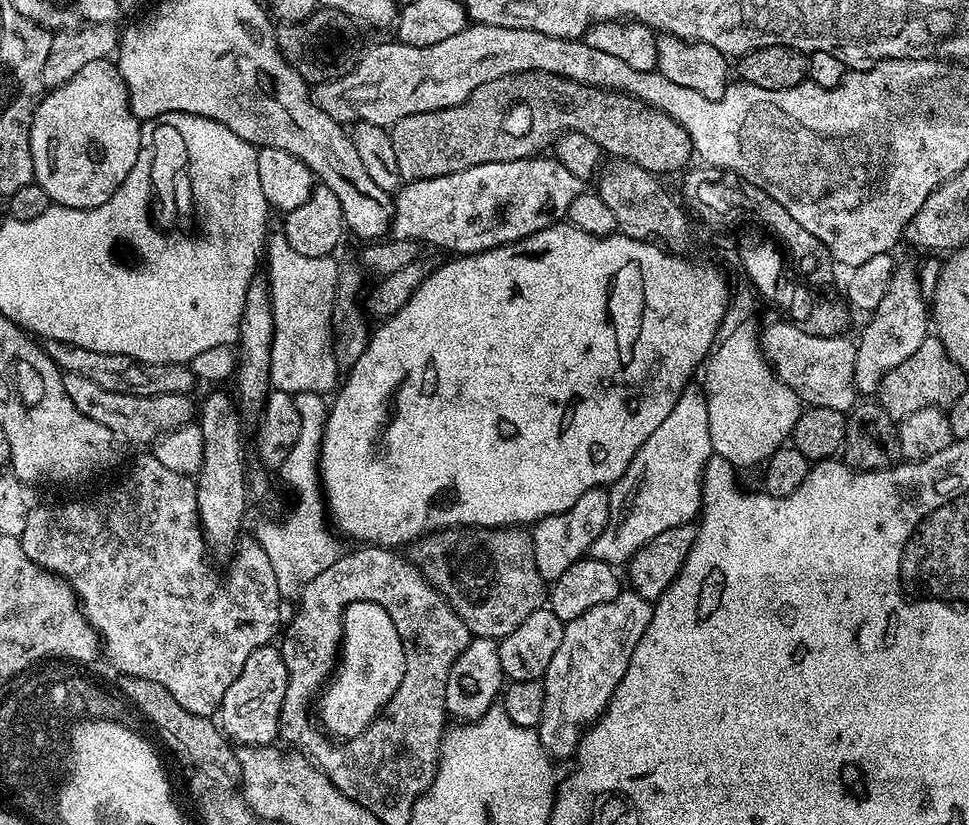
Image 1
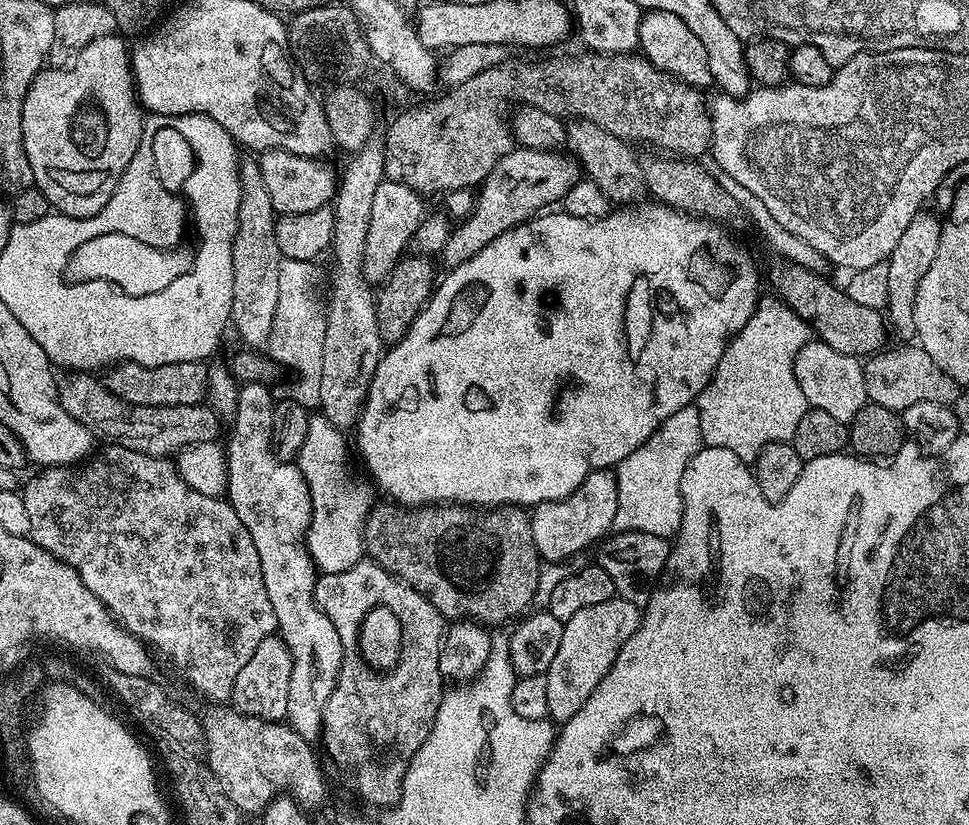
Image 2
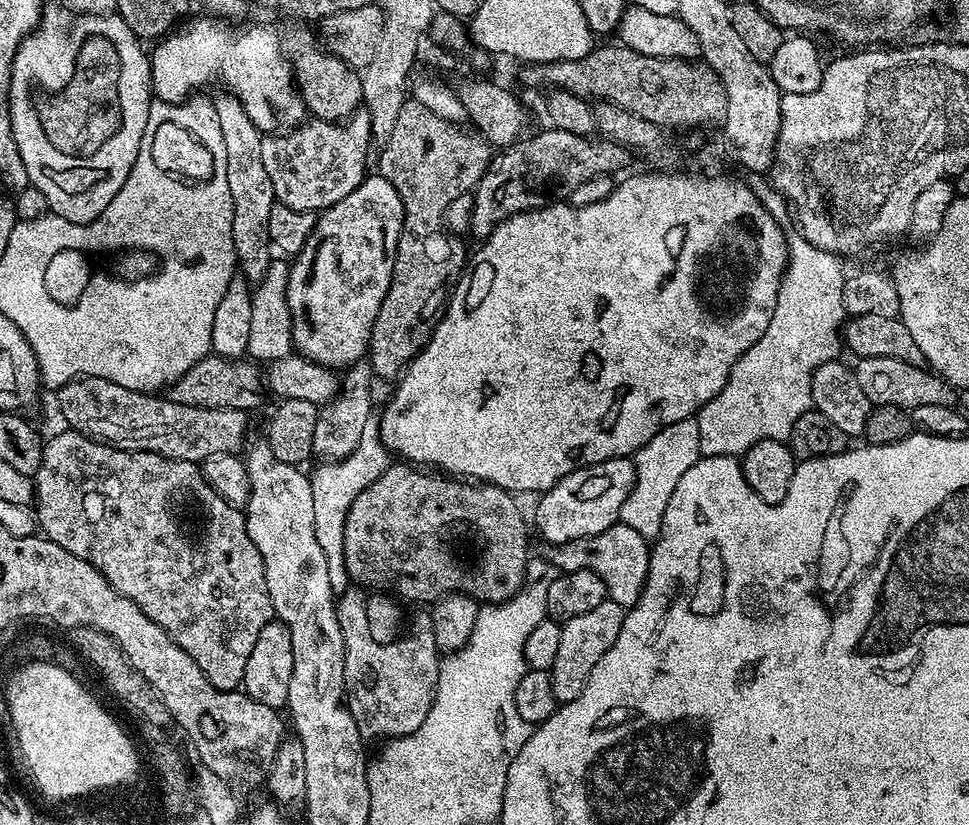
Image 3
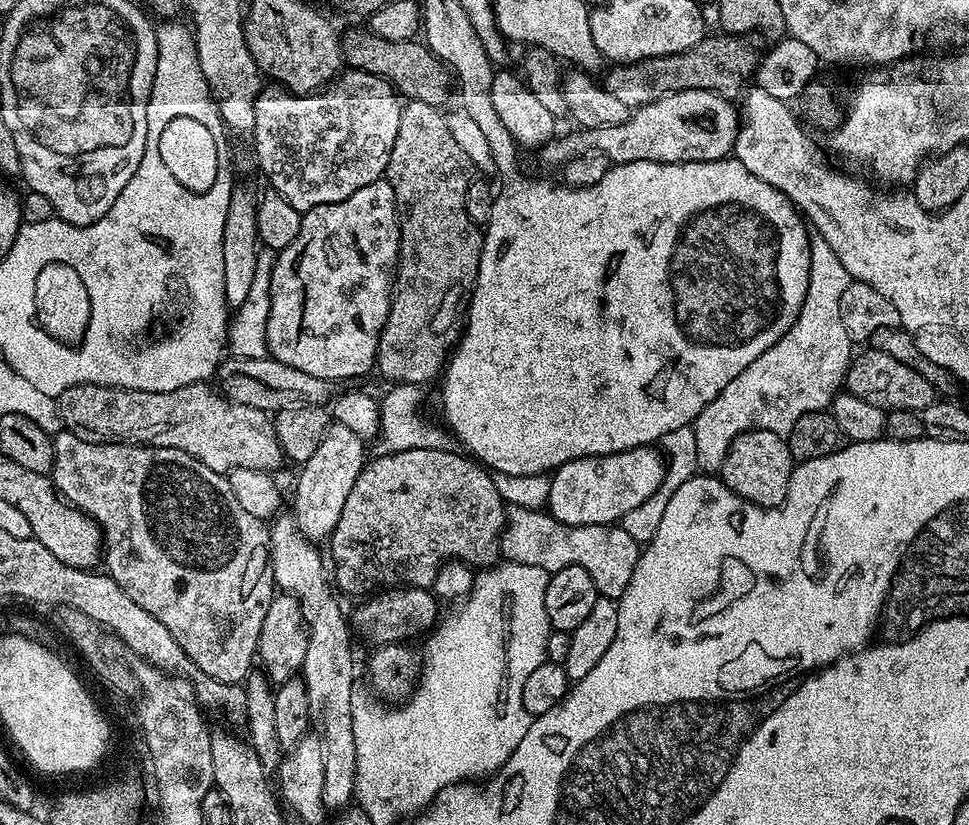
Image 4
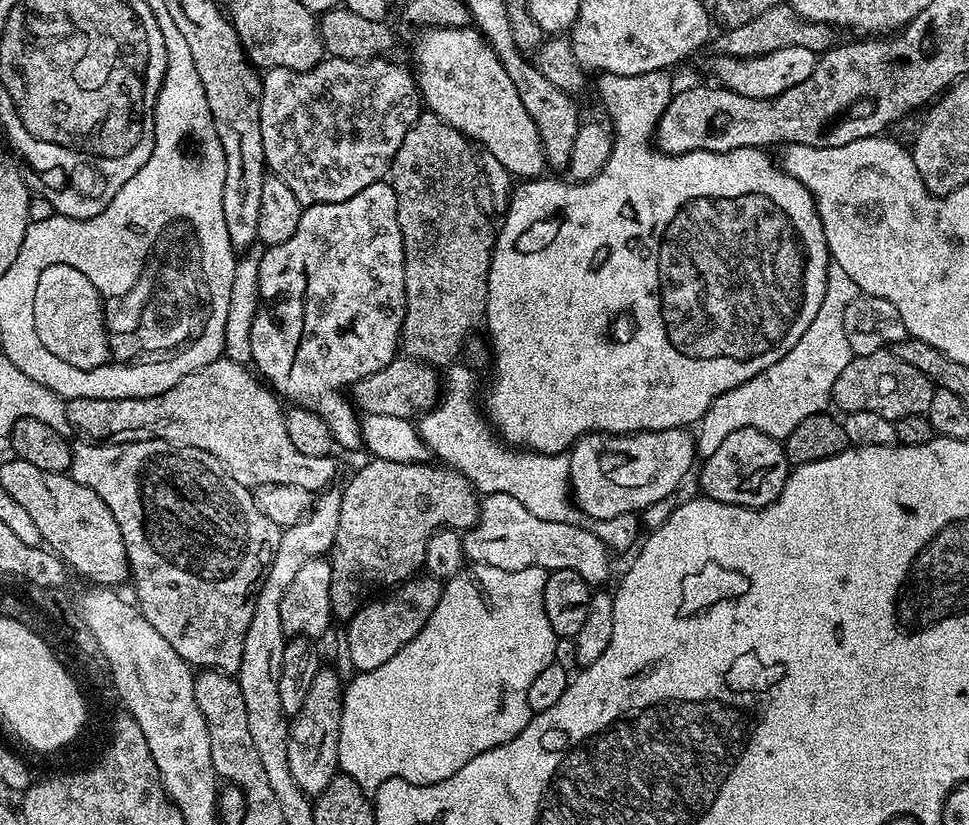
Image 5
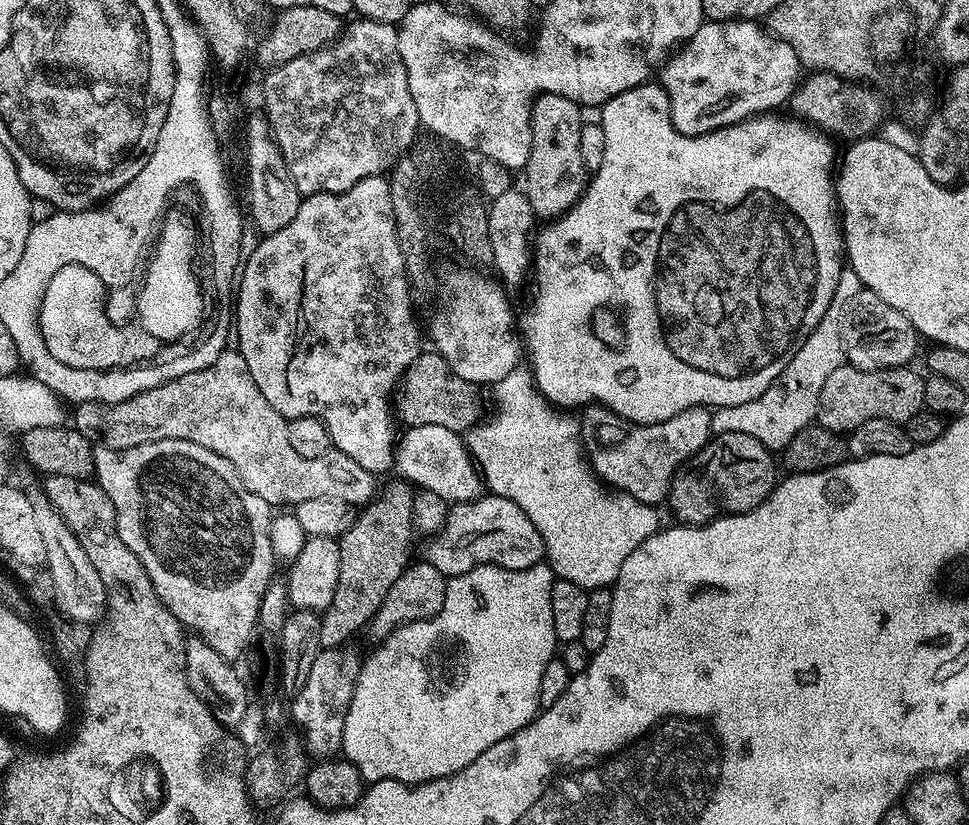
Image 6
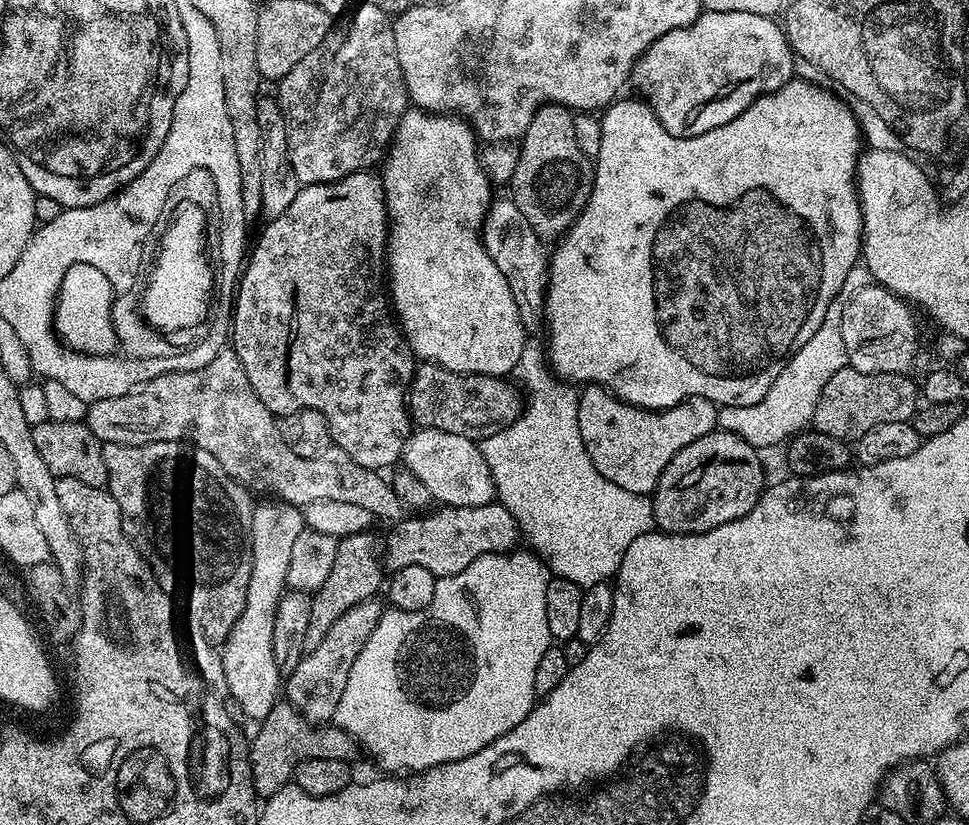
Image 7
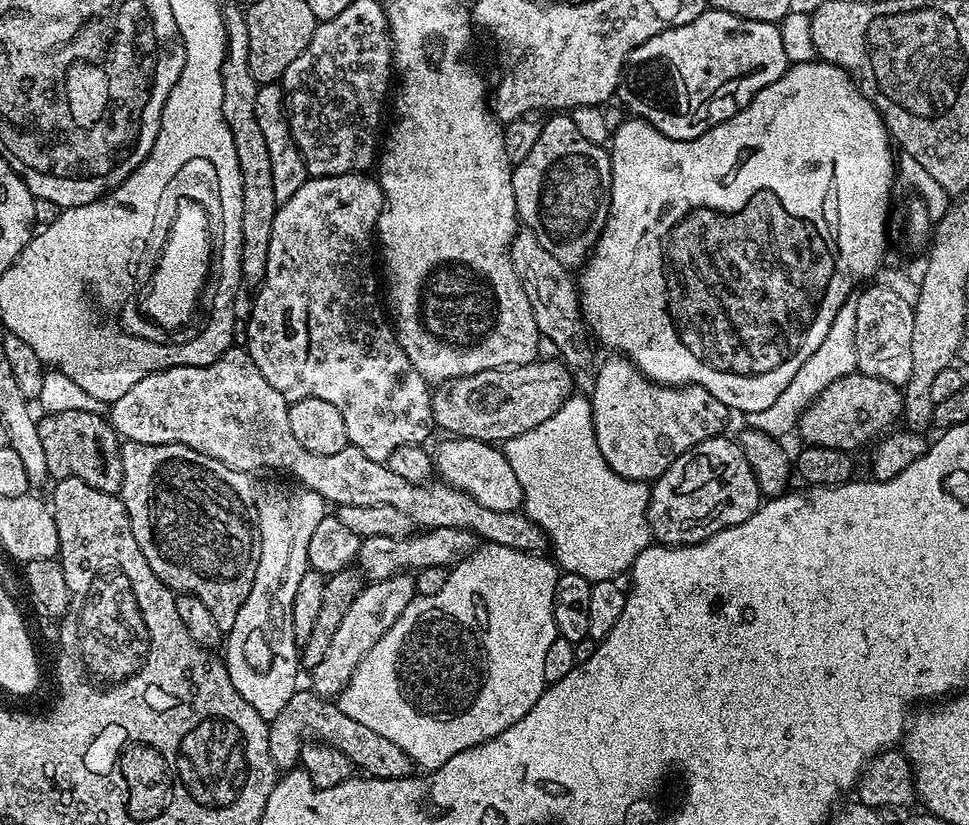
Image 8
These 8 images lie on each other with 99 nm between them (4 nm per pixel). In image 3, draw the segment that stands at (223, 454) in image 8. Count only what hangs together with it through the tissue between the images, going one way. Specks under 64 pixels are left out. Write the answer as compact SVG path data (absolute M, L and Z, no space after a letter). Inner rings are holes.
M79 376L77 380L66 382L55 389L54 396L60 407L60 416L68 423L65 425L71 431L80 432L86 438L98 440L101 444L109 444L112 448L125 448L127 452L153 452L171 460L203 462L212 454L239 453L246 444L244 435L248 432L249 417L243 412L237 412L235 408L182 406L159 395L126 390L126 386L118 386L106 378L93 376Z

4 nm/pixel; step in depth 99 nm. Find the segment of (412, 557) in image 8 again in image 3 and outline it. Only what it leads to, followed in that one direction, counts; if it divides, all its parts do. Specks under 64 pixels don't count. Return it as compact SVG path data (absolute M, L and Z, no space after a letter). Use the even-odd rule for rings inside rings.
M617 522L602 534L574 538L574 542L553 544L547 550L546 560L553 569L556 567L560 572L594 570L594 574L598 574L598 578L606 582L609 600L618 602L625 610L633 608L638 602L650 566L649 541L644 540L638 530L630 530L630 526Z

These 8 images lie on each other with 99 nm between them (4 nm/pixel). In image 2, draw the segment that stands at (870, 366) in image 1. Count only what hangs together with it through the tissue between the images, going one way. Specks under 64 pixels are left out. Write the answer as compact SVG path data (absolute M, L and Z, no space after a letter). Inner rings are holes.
M922 210L910 218L910 226L906 226L902 238L898 238L898 246L888 255L886 261L890 270L888 284L888 306L886 320L893 329L896 328L904 336L913 335L916 323L914 322L914 302L918 294L918 282L922 282L922 274L930 270L930 262L934 262L934 254L938 254L938 242L942 227L941 217L936 217L935 211Z

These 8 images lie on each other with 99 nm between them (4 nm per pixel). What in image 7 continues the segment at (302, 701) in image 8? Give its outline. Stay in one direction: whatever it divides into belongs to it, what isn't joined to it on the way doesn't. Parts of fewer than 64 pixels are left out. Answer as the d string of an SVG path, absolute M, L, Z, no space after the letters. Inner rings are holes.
M278 702L275 705L275 707L272 710L270 710L269 716L266 717L257 728L260 729L258 729L256 732L256 740L254 736L254 743L251 745L250 748L250 755L254 761L252 766L252 781L256 786L257 793L259 793L261 797L267 798L269 796L273 796L273 794L278 790L282 790L288 784L293 783L294 777L296 775L296 768L299 766L299 764L301 764L302 762L306 762L310 758L338 758L339 760L346 760L349 762L355 761L354 758L356 756L356 748L358 749L358 741L356 737L351 736L347 732L347 730L339 726L317 726L315 723L313 723L313 721L308 720L307 717L305 717L303 713L299 711L299 709L293 707L291 704L287 702Z

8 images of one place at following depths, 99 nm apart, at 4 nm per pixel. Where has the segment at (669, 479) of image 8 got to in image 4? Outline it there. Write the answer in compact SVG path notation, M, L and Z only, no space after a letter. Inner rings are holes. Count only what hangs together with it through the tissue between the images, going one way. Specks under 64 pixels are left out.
M756 428L752 432L743 432L741 436L732 440L732 447L724 455L724 464L720 468L718 475L724 481L725 486L742 499L751 500L759 508L778 508L784 503L788 493L793 467L794 461L788 449L787 439L781 433Z

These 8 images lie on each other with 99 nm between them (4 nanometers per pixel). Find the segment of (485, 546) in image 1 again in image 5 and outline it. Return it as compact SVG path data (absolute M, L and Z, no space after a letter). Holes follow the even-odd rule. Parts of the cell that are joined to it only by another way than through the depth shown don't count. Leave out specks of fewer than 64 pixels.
M369 459L369 464L364 464L352 476L352 481L340 492L340 513L338 514L338 534L332 543L330 553L330 563L332 565L332 577L330 578L330 602L332 603L332 615L337 621L346 622L354 613L368 603L377 594L385 590L391 590L397 584L403 584L405 580L417 575L423 569L426 558L426 544L428 539L441 528L455 528L457 530L467 530L475 526L480 519L481 497L475 487L469 482L461 472L457 472L451 466L445 466L440 462L390 462L389 460Z

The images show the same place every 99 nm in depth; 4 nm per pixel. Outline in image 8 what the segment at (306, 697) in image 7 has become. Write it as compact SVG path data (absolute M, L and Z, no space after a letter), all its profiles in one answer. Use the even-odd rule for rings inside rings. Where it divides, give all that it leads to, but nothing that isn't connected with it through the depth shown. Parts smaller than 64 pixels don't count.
M408 574L365 583L358 598L350 602L350 610L346 610L338 630L334 630L334 638L330 638L326 654L322 654L322 662L310 669L311 691L321 698L339 697L360 659L372 649L378 638L382 638L382 634L386 634L386 630L390 630L390 626L394 626L394 622L398 622L402 610L406 610L406 606L410 606L410 602L415 600L417 595L415 579Z

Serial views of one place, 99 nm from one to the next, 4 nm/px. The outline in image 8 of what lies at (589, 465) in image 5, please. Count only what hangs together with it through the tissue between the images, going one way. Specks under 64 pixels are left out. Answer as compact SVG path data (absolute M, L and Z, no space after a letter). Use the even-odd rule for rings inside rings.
M623 355L609 357L596 372L590 399L596 445L614 474L627 480L654 482L686 450L725 431L730 409L710 390L697 384L654 384Z

